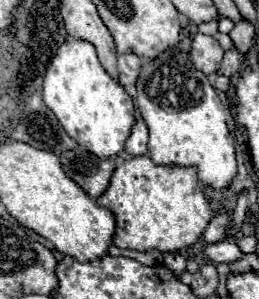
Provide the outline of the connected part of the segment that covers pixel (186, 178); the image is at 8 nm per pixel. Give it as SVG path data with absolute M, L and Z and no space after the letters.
M148 155L132 157L118 165L110 179L110 187L96 203L110 209L116 217L114 245L136 251L180 251L200 239L214 215L198 181L196 167L156 165Z

